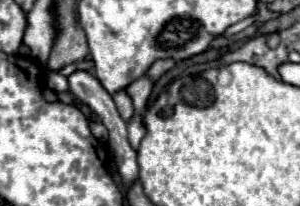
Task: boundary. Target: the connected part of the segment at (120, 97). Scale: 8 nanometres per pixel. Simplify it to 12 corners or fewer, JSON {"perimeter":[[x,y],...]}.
{"perimeter":[[125,91],[113,97],[123,121],[133,115],[133,105]]}

